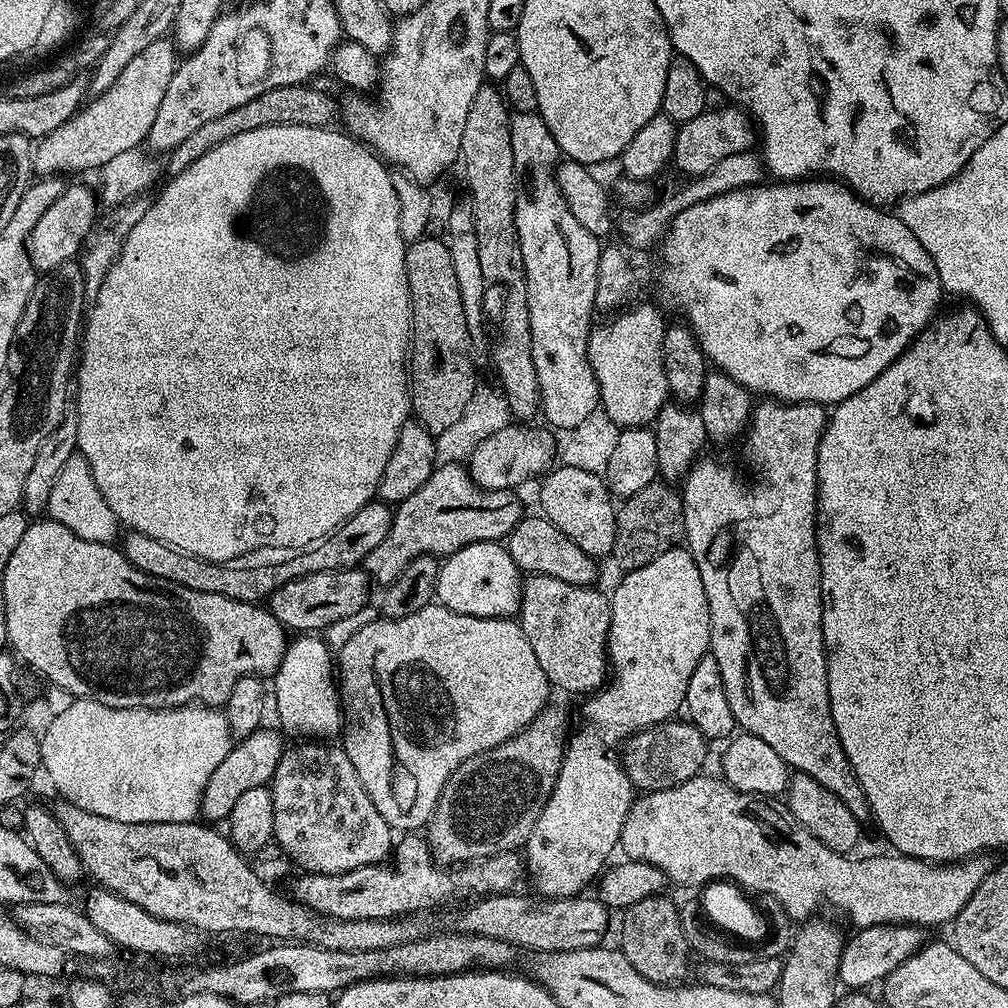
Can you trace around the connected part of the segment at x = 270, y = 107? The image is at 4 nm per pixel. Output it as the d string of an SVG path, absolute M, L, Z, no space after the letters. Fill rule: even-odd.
M295 84L294 86L275 87L274 90L260 94L251 102L246 102L243 106L206 122L205 125L193 134L190 134L185 141L181 142L176 148L167 155L166 164L167 175L177 176L190 165L202 158L202 155L209 153L214 146L221 145L222 142L230 138L237 137L249 130L260 129L266 125L310 125L312 128L329 127L333 118L338 114L338 102L322 90L312 88L310 84Z

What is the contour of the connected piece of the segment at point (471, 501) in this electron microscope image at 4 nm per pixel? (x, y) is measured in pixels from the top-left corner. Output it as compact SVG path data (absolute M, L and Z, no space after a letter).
M463 463L439 466L431 478L424 483L422 490L410 494L410 498L395 505L390 532L386 534L386 538L382 538L382 543L376 549L366 554L362 567L375 583L377 580L380 586L387 586L390 582L394 582L394 578L398 578L398 574L402 574L402 570L406 570L410 562L414 562L414 558L419 556L443 558L462 550L462 546L470 546L474 542L503 541L512 531L512 527L522 519L522 511L520 512L516 495L517 493L512 490L495 492L480 488L472 481Z

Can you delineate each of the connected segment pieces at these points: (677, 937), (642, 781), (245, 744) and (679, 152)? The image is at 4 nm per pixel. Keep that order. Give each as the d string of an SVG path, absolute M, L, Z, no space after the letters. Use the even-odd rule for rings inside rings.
M666 894L644 898L623 911L620 928L620 949L627 961L650 981L662 985L685 981L690 968L692 951L686 942L680 909Z
M687 719L665 720L662 724L642 728L628 737L622 748L624 773L630 778L633 789L641 793L673 788L701 775L703 768L700 767L708 756L708 747L709 741Z
M261 726L251 732L249 736L239 739L233 743L226 758L222 758L222 762L218 762L218 770L214 770L214 774L210 774L210 782L206 782L206 790L202 794L200 803L200 816L205 821L227 821L234 810L234 802L238 802L238 798L242 798L242 794L246 794L246 790L263 788L271 781L275 768L286 749L286 743L283 740L285 737L275 727L273 728Z
M727 106L728 108L720 108L717 112L706 110L702 114L698 114L698 118L690 118L690 122L679 125L676 129L676 141L674 142L674 168L680 172L685 172L685 177L699 178L705 176L714 166L718 166L718 162L722 158L726 158L730 154L738 154L739 152L747 152L753 147L752 143L757 143L758 132L754 127L753 117L749 116L742 108L735 106Z

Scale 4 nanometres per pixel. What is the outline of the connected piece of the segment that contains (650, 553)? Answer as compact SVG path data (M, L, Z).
M653 482L642 488L636 494L627 497L618 507L616 512L615 546L612 551L619 566L623 571L632 571L650 563L660 553L677 547L684 540L684 505L679 493L669 489L669 485L662 482Z

